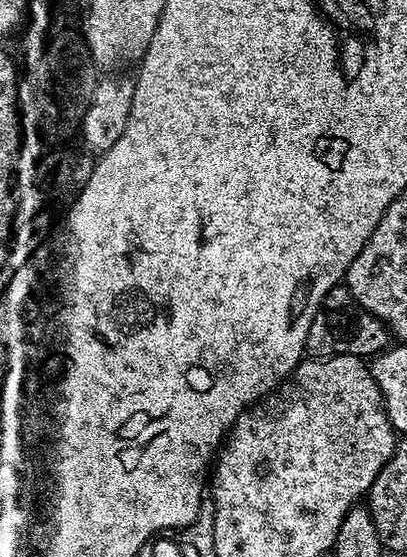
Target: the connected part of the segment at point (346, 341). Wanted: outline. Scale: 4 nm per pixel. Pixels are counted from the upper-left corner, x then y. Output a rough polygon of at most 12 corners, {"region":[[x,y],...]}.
{"region":[[347,285],[324,297],[305,351],[367,359],[389,345],[388,327],[352,301]]}

